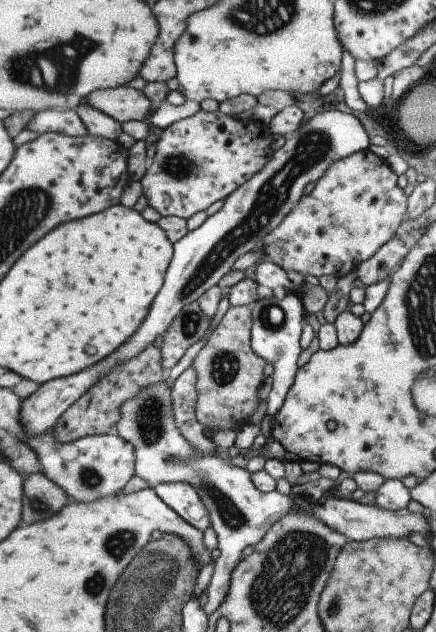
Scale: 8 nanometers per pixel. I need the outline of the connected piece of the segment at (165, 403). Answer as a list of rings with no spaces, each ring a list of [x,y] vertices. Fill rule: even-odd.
[[[164,382],[144,387],[132,399],[126,399],[120,405],[120,419],[114,425],[113,432],[134,447],[134,476],[140,477],[148,488],[166,482],[188,483],[206,507],[210,527],[216,535],[218,551],[212,579],[205,592],[206,601],[202,603],[204,613],[210,615],[226,597],[230,572],[242,558],[242,549],[256,545],[274,521],[286,513],[296,511],[291,496],[276,490],[258,491],[250,481],[250,474],[245,469],[232,465],[230,460],[226,461],[214,453],[198,455],[174,427],[170,388]]]

